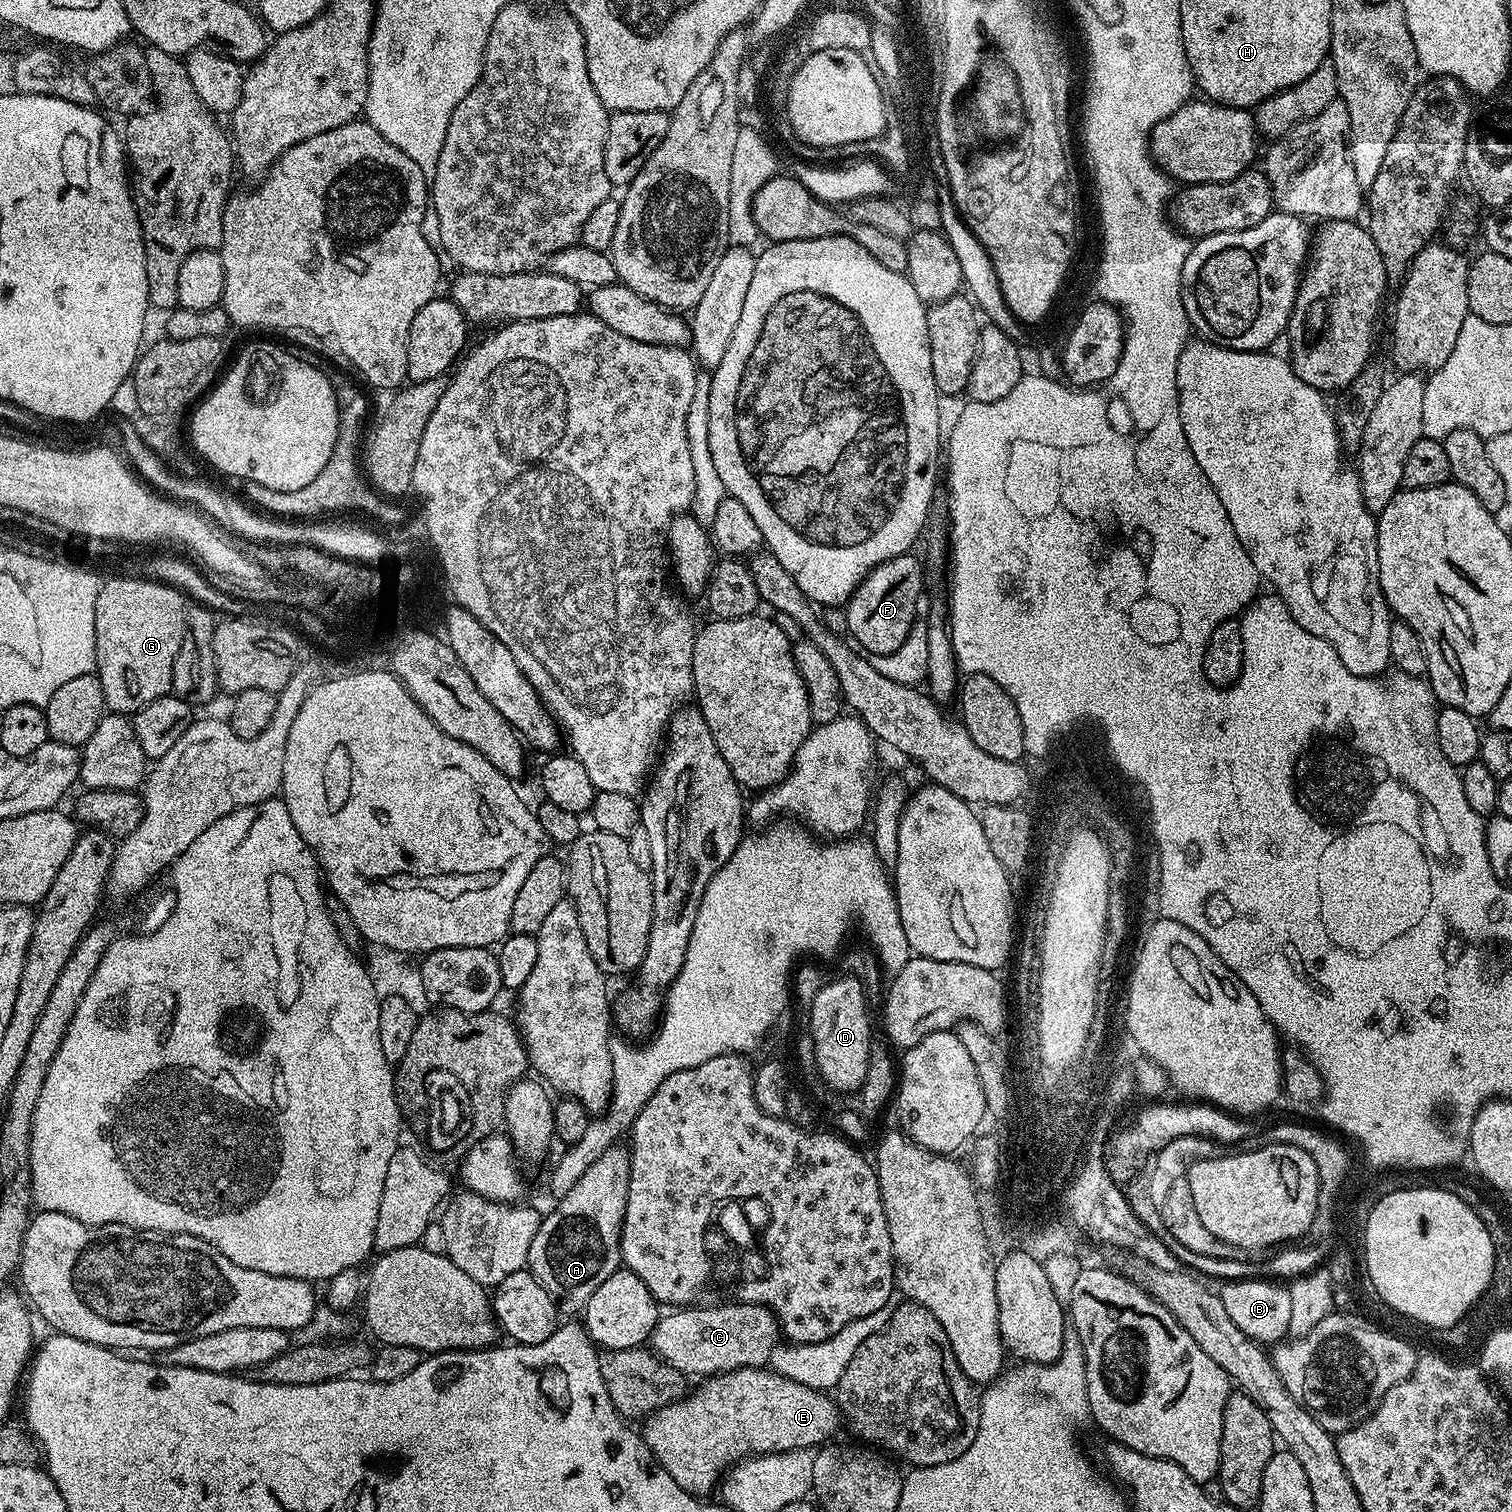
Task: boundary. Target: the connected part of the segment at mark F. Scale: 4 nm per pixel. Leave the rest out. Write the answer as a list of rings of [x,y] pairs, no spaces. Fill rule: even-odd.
[[[916,554],[890,558],[876,568],[869,568],[864,581],[848,597],[846,609],[848,608],[849,633],[847,632],[847,635],[865,653],[874,652],[876,654],[874,656],[878,658],[889,656],[906,640],[912,624],[918,619],[916,607],[920,604],[920,591],[924,588],[925,565],[922,560],[921,564]]]

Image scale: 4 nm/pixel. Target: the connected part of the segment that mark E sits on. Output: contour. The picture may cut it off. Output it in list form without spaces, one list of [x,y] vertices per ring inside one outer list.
[[[768,1366],[763,1368],[739,1368],[733,1372],[720,1372],[717,1376],[709,1376],[701,1379],[697,1384],[700,1385],[697,1388],[695,1385],[685,1395],[683,1400],[676,1400],[673,1404],[667,1404],[665,1408],[660,1408],[656,1412],[653,1412],[651,1416],[643,1421],[644,1428],[642,1427],[644,1445],[652,1451],[654,1458],[666,1470],[666,1474],[670,1474],[670,1478],[674,1478],[674,1482],[678,1482],[678,1486],[682,1486],[682,1490],[686,1490],[690,1495],[697,1498],[707,1497],[707,1492],[712,1487],[713,1491],[721,1483],[722,1477],[732,1465],[738,1464],[742,1460],[747,1460],[749,1456],[765,1456],[771,1452],[789,1452],[790,1450],[798,1450],[799,1448],[815,1449],[817,1446],[831,1441],[835,1437],[832,1435],[835,1434],[836,1427],[841,1427],[842,1424],[840,1409],[836,1407],[835,1399],[827,1391],[819,1388],[811,1388],[810,1386],[802,1386],[802,1382],[794,1382],[782,1374],[773,1372],[771,1367]]]

